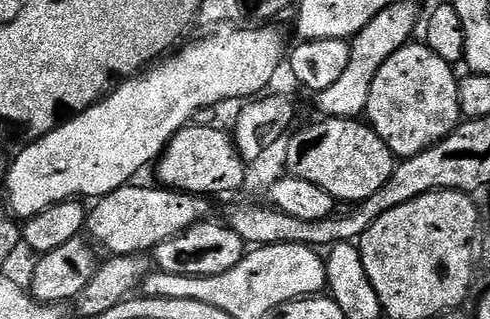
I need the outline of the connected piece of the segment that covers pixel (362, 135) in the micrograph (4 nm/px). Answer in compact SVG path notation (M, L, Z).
M330 117L318 121L320 123L303 127L299 132L296 130L290 136L292 139L287 147L286 170L305 181L313 181L313 185L321 185L325 193L337 201L343 202L344 199L347 205L360 203L365 197L373 197L373 193L377 193L377 189L381 189L381 185L393 177L397 156L366 122Z

